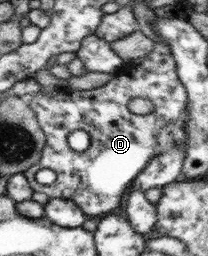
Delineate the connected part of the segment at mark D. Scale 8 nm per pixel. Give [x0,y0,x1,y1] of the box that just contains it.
[24,42,190,218]

